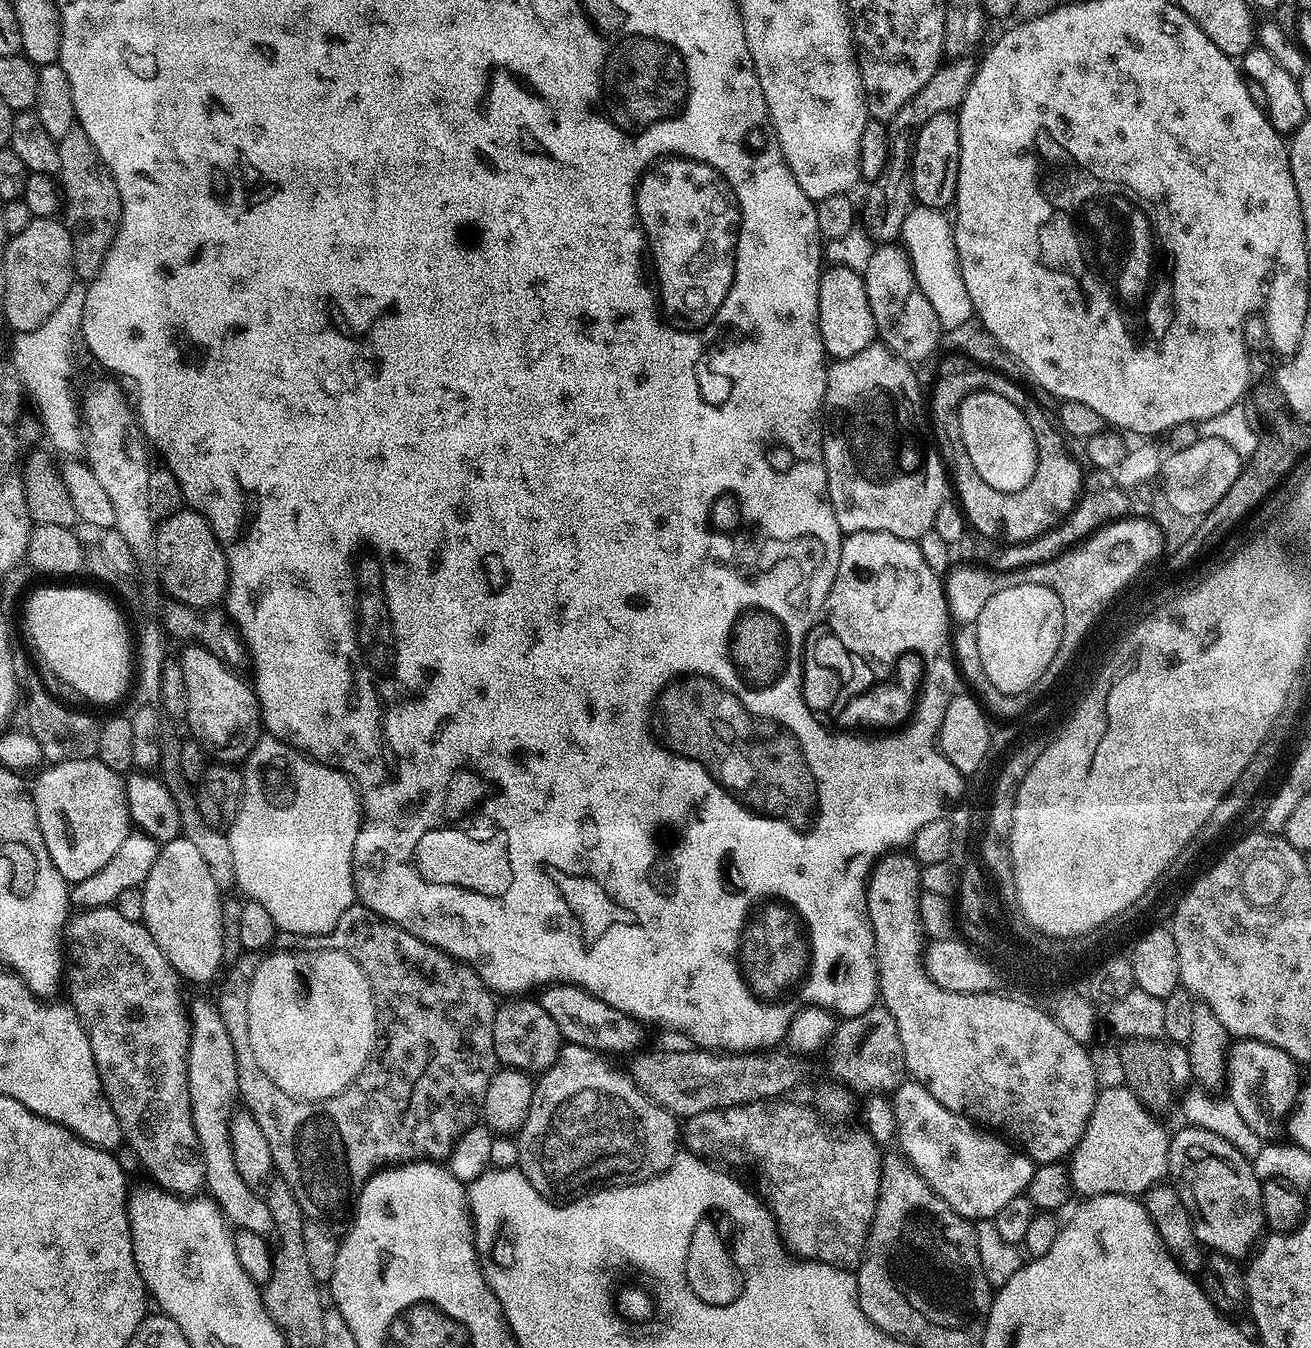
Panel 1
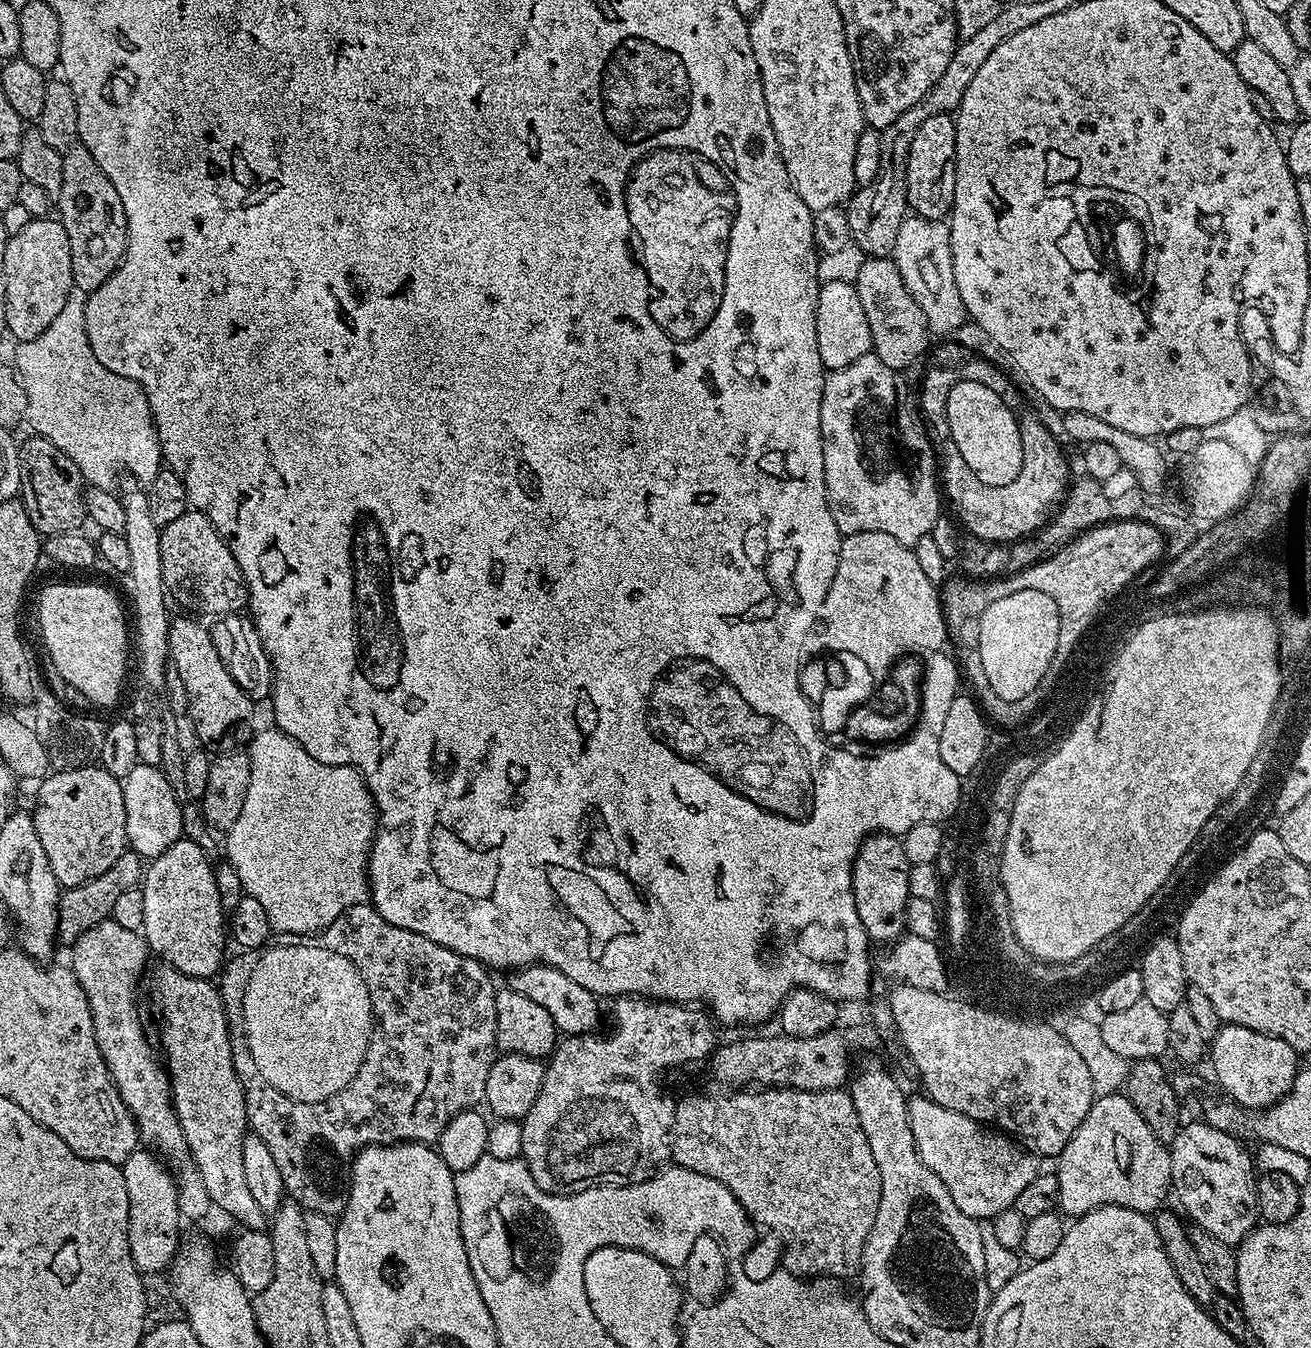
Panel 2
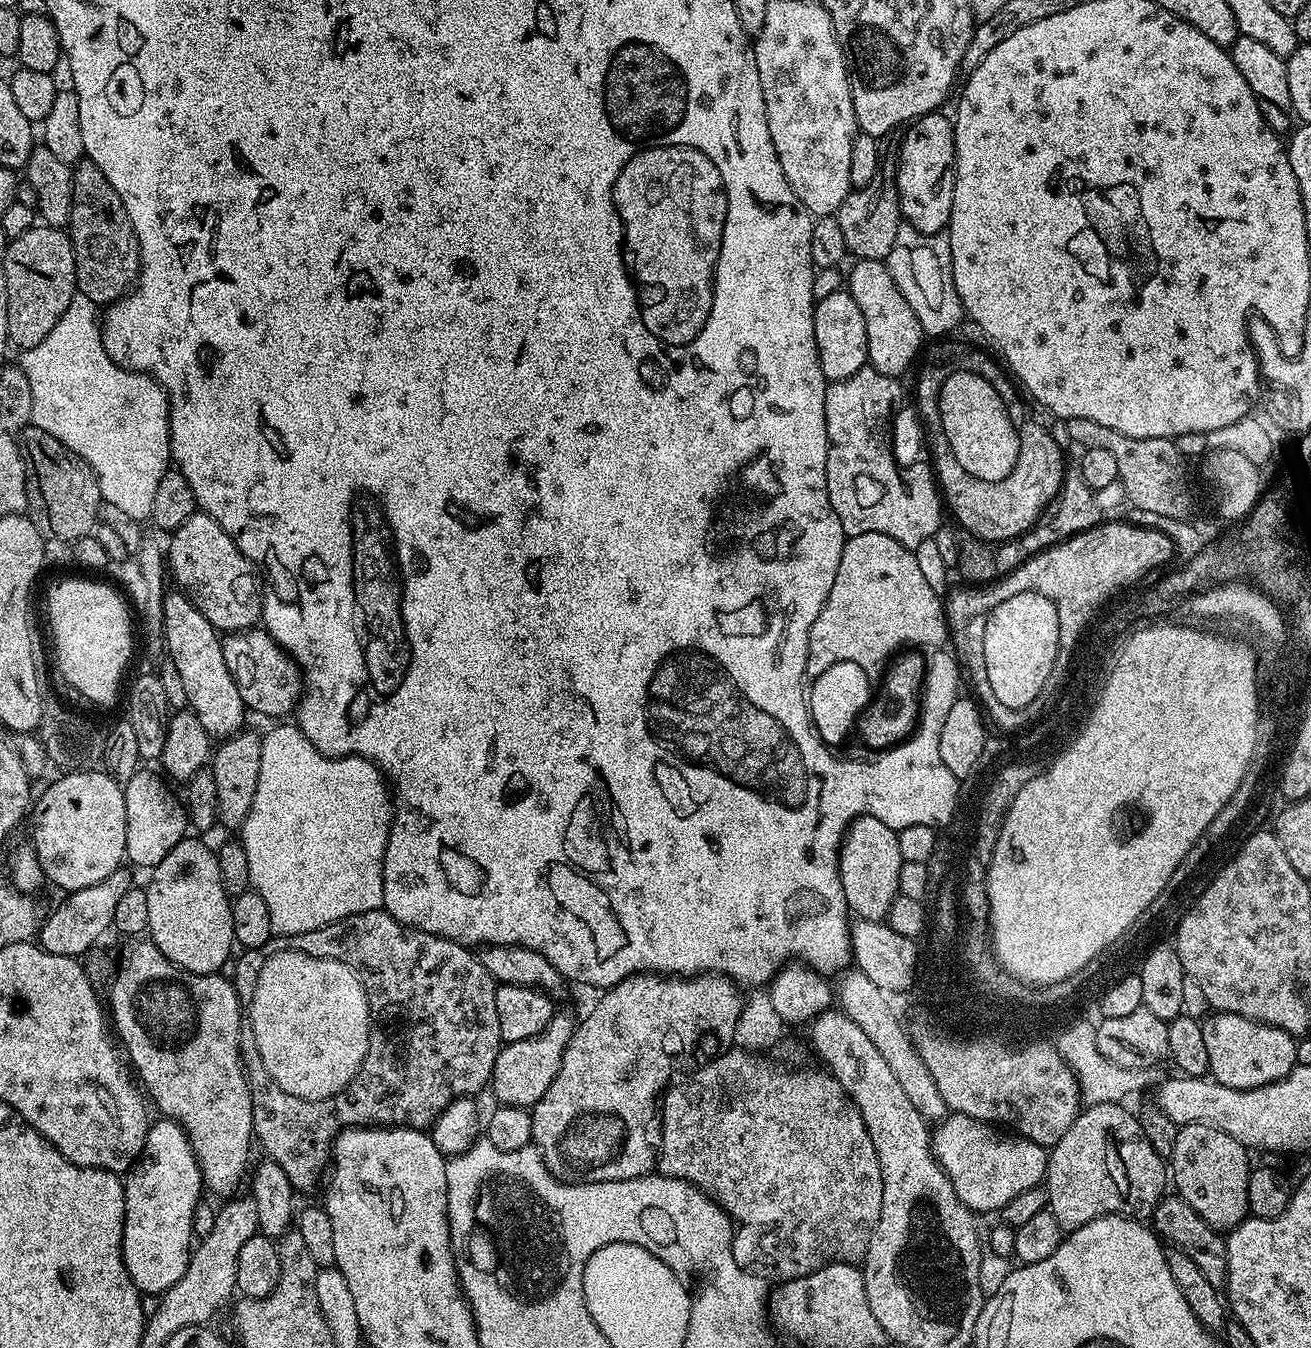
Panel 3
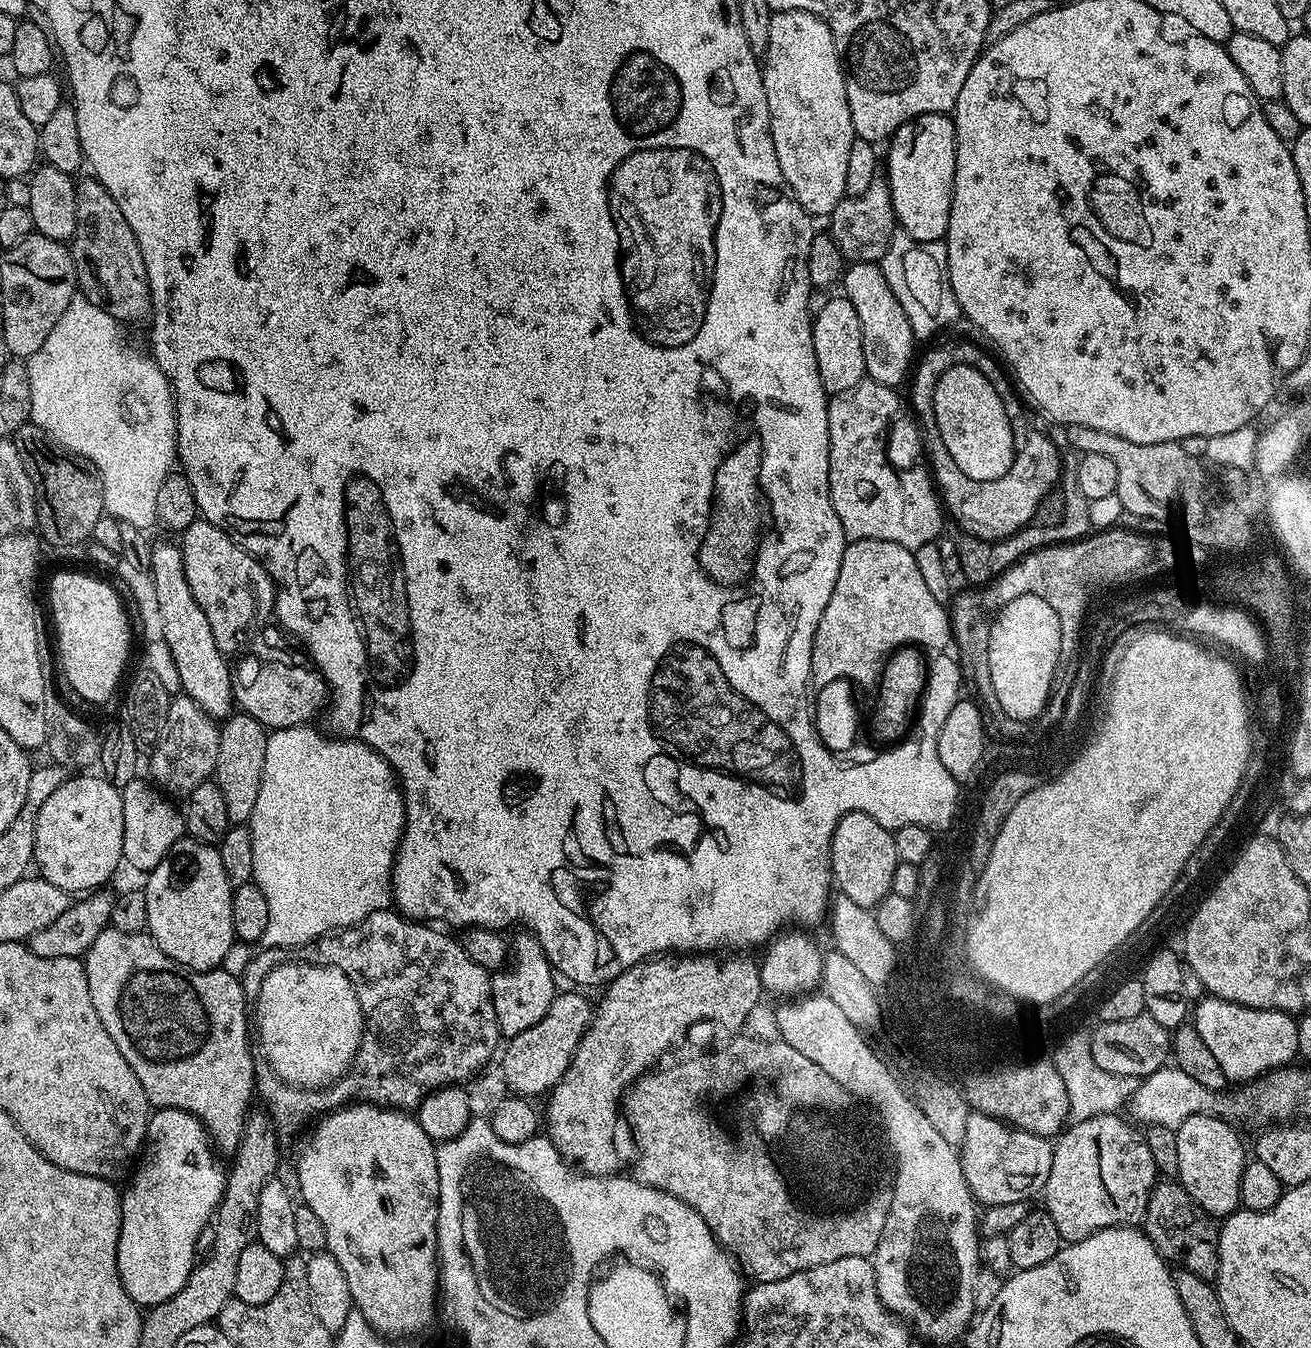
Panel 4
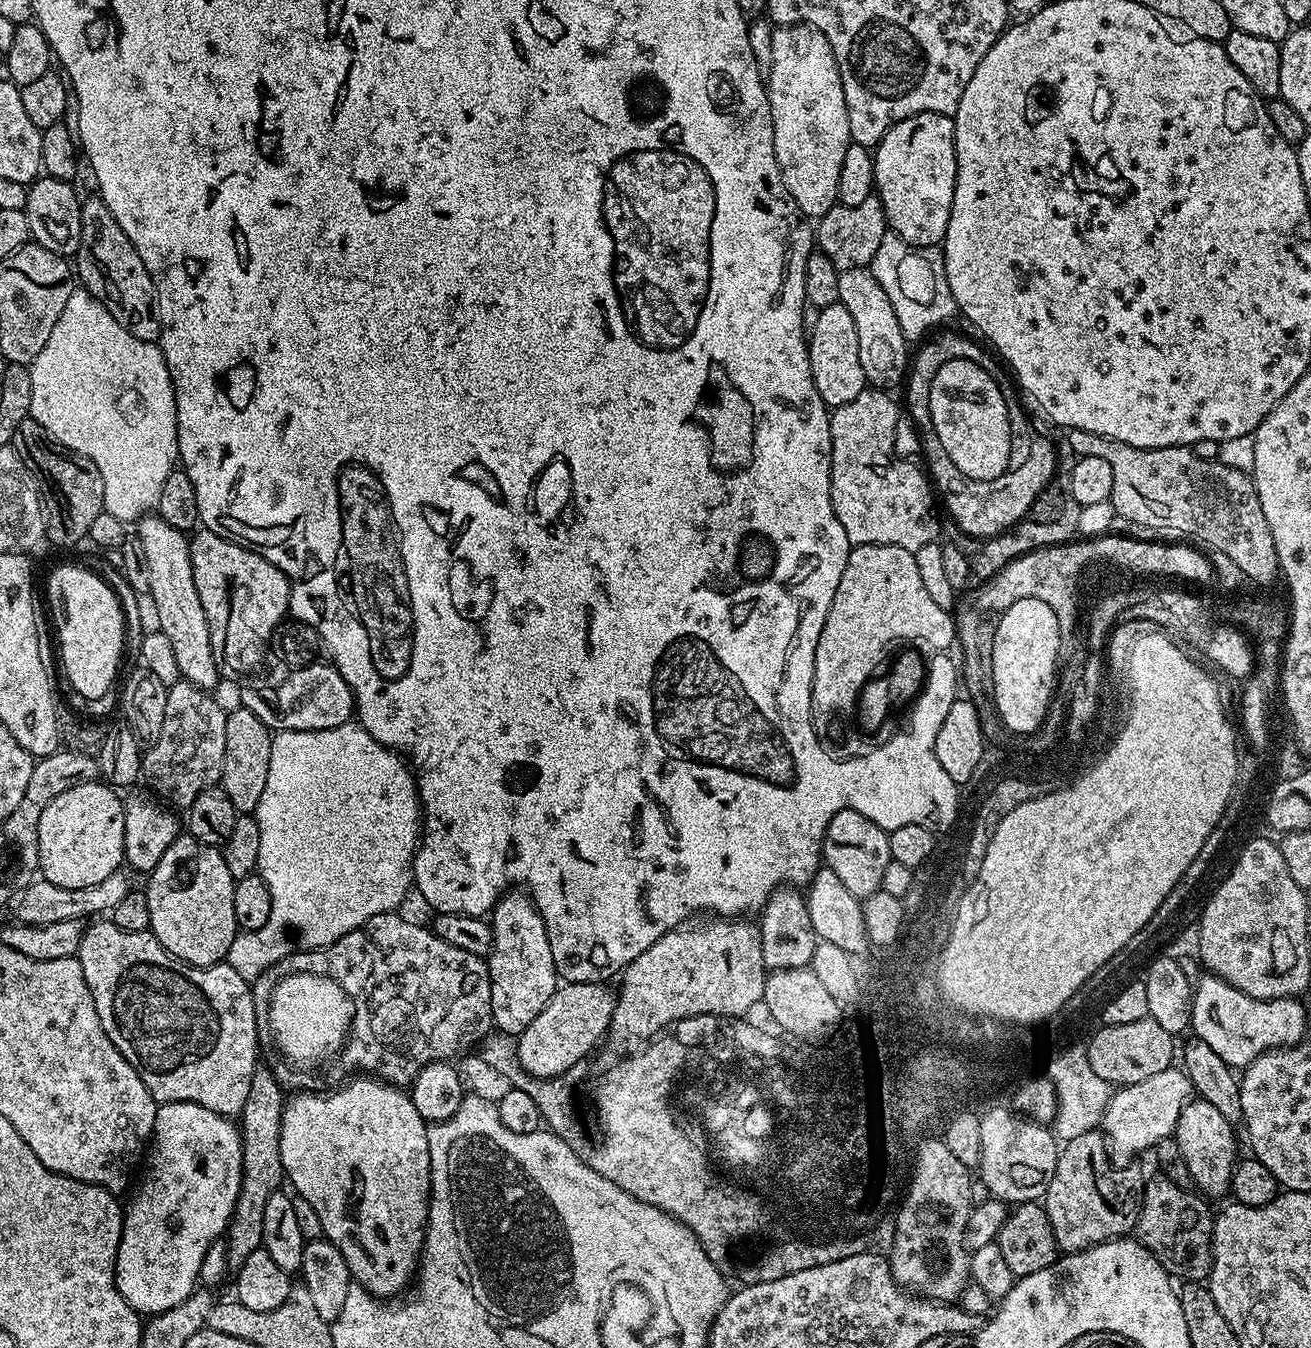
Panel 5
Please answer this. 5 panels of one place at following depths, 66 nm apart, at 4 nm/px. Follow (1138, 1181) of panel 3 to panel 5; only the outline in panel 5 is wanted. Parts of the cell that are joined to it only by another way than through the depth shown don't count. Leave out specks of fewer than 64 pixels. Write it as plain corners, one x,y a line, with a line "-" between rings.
1096,1130
1074,1138
1059,1149
1057,1165
1050,1178
1048,1189
1045,1190
1042,1203
1050,1220
1050,1226
1054,1230
1057,1249
1061,1253
1080,1252
1083,1248
1093,1248
1095,1244
1101,1244
1107,1240
1124,1238
1135,1229
1138,1211
1137,1197
1131,1196
1131,1186
1124,1184
1123,1174
1118,1169
1112,1168
1111,1163
1113,1164
1113,1161
1110,1159
1105,1137

